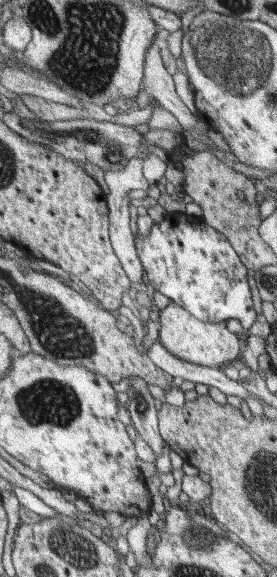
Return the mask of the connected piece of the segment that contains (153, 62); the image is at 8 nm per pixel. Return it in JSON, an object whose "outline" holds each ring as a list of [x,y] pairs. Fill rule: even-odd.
{"outline":[[[154,41],[148,50],[143,84],[145,86],[139,96],[141,104],[149,106],[154,98],[157,100],[157,105],[170,110],[179,119],[182,128],[186,128],[187,131],[190,128],[194,128],[195,131],[202,128],[201,122],[196,119],[195,114],[187,108],[187,104],[177,94],[173,76],[169,74],[165,66],[159,41]]]}

